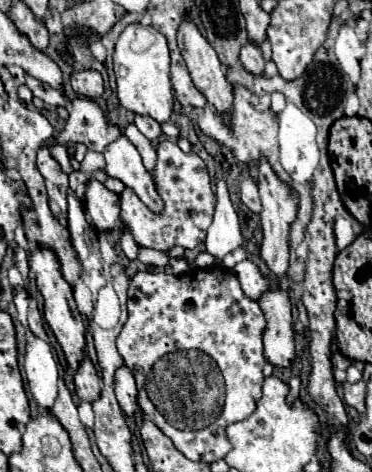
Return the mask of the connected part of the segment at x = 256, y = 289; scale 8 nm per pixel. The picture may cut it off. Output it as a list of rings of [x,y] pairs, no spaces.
[[[251,260],[239,262],[239,264],[233,268],[233,272],[235,272],[236,277],[239,278],[243,292],[245,292],[249,298],[253,298],[253,300],[261,298],[261,294],[265,294],[265,292],[271,288],[269,282],[263,278],[258,266],[253,264]]]

